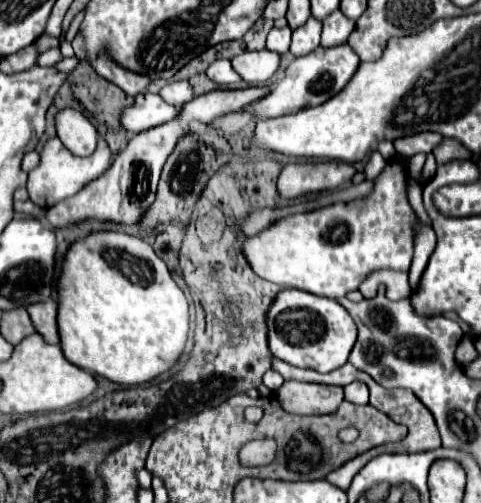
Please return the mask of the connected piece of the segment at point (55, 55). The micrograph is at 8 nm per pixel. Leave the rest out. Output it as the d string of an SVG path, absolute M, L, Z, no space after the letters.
M50 48L50 50L46 50L46 52L40 54L38 64L40 64L40 66L52 66L52 64L56 64L60 58L62 58L60 50L58 50L58 48Z

